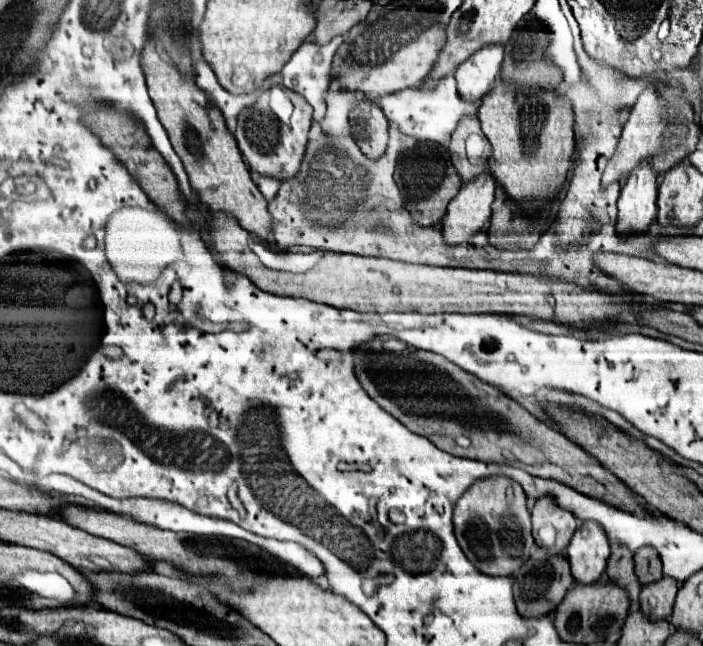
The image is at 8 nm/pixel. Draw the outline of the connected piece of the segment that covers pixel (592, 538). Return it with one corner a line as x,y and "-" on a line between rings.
582,523
584,529
588,529
588,535
584,537
578,529
566,547
566,557
570,561
570,569
576,583
596,583
606,569
608,557
610,557
610,545
606,541
606,535
598,525
594,523

